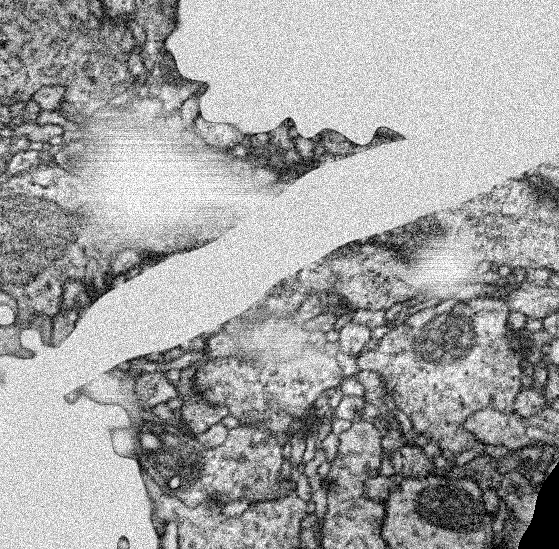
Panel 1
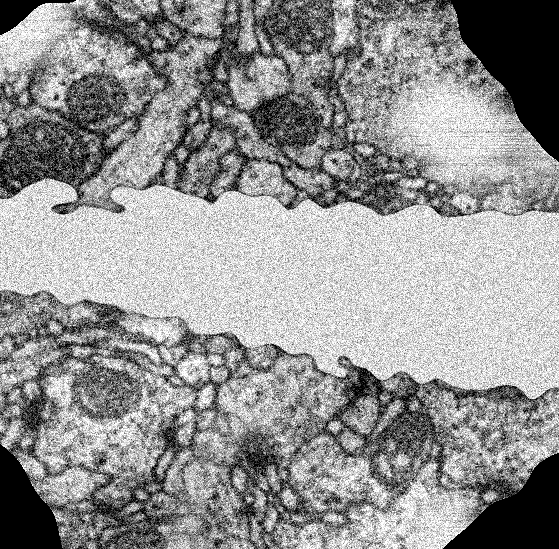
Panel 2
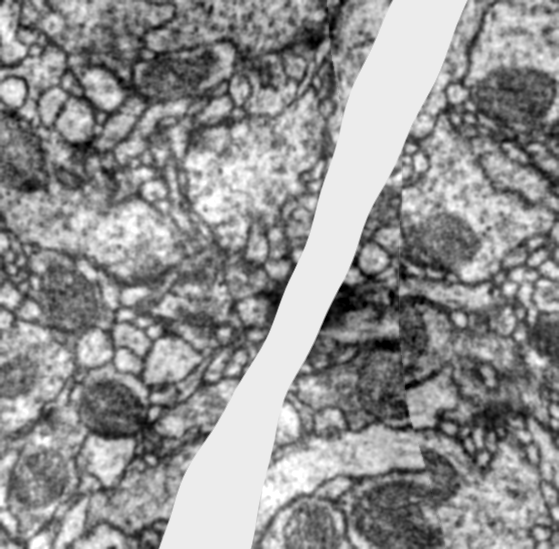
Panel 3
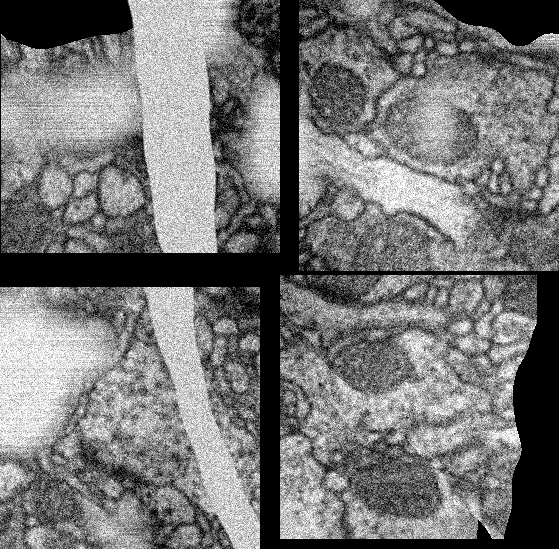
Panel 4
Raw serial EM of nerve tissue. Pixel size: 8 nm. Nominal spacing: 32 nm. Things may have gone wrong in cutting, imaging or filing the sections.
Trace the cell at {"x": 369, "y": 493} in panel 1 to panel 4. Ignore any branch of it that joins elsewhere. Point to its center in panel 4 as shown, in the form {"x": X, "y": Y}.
{"x": 336, "y": 480}

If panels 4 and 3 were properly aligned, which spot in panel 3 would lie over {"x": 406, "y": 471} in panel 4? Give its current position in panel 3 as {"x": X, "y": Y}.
{"x": 521, "y": 115}

